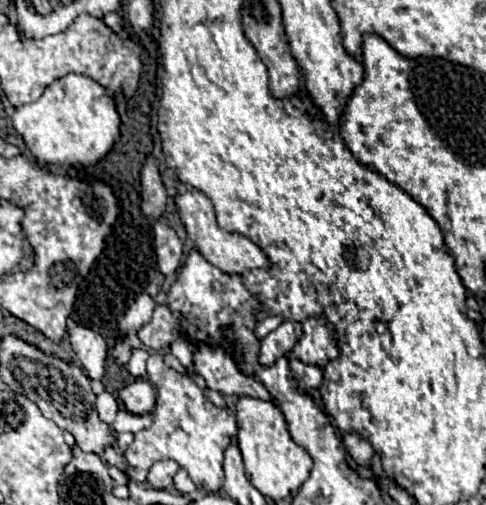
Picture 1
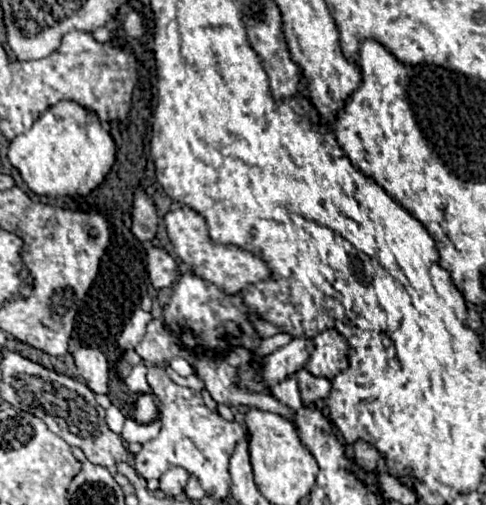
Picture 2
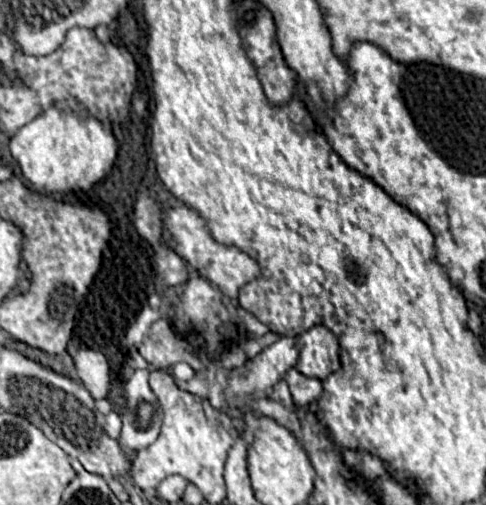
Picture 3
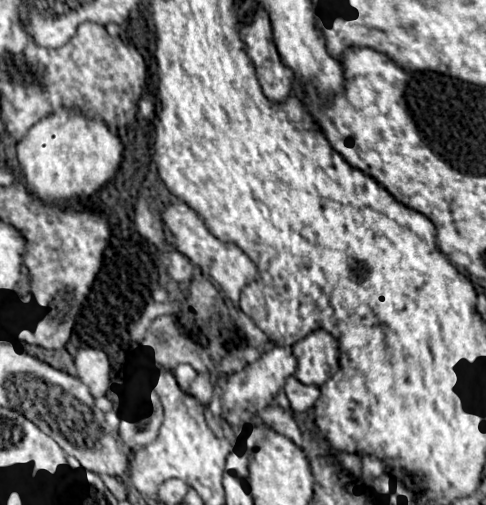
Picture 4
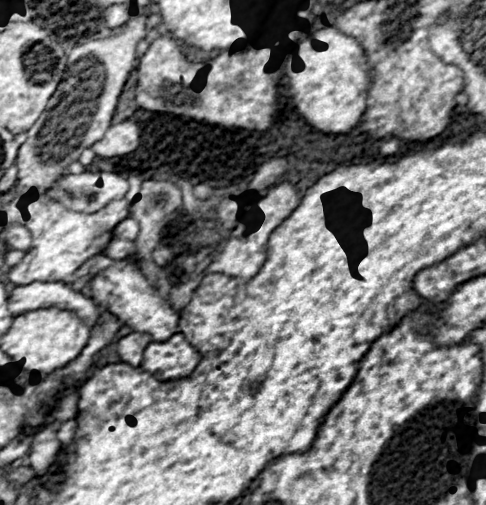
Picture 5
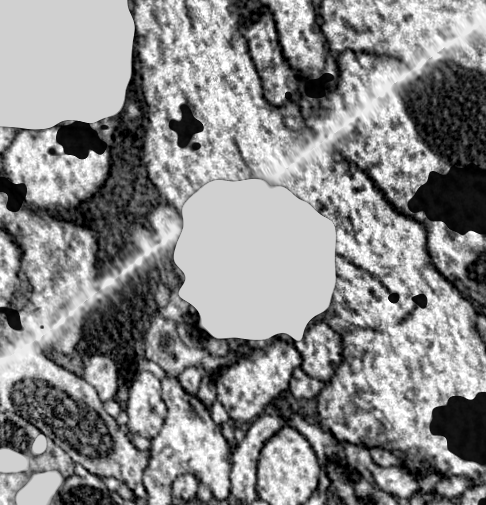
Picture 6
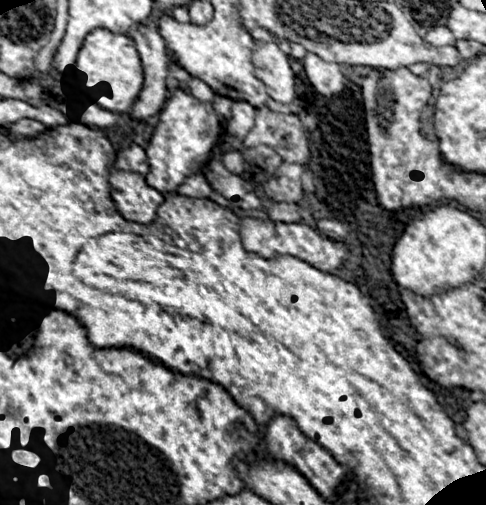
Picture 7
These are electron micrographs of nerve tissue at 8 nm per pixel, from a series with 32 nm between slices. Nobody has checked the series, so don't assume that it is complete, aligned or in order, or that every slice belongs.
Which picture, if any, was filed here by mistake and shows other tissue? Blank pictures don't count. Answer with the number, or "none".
none

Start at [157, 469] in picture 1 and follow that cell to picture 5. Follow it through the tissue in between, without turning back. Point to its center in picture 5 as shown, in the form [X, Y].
[16, 237]

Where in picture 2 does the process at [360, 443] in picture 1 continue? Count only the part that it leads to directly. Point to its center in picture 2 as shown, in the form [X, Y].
[366, 457]

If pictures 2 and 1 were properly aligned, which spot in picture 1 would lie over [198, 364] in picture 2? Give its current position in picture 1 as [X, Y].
[198, 351]

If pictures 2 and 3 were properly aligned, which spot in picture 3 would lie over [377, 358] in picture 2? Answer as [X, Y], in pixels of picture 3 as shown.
[372, 359]

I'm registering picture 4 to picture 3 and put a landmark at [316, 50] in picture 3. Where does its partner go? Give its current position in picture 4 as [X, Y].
[310, 50]

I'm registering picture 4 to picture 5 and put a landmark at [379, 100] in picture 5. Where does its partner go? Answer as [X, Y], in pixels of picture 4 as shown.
[99, 110]

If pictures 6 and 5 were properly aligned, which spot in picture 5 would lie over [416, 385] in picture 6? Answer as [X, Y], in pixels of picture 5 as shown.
[146, 454]

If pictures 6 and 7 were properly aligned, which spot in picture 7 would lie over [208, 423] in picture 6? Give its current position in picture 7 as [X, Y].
[207, 79]

